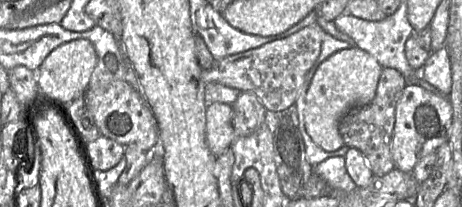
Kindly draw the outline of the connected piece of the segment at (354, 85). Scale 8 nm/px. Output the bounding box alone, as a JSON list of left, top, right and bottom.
[304,46,382,152]

